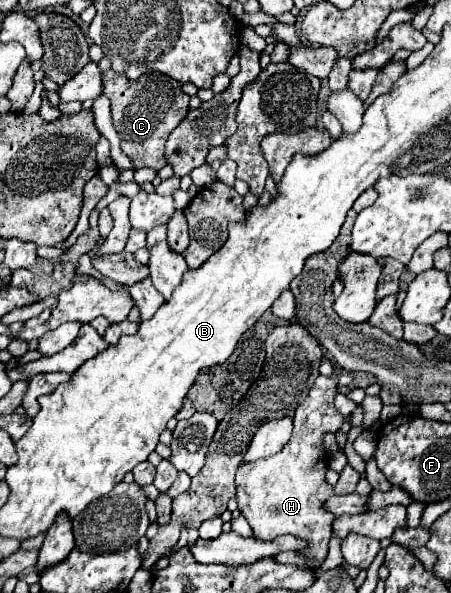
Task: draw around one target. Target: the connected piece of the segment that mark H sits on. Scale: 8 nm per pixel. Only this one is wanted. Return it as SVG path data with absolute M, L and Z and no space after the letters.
M318 376L306 400L296 408L294 432L288 444L270 458L242 464L236 472L238 510L252 526L254 538L268 540L286 534L308 538L308 550L298 550L296 554L318 564L322 564L328 556L328 542L332 534L330 524L334 520L334 516L322 508L322 504L334 494L334 488L324 480L328 454L322 448L322 436L324 432L336 432L344 424L344 416L340 416L332 404L336 386L336 380Z

